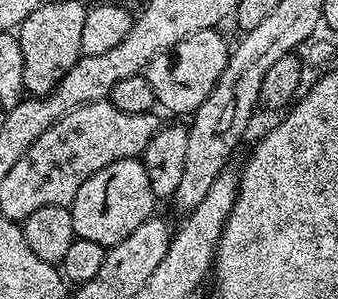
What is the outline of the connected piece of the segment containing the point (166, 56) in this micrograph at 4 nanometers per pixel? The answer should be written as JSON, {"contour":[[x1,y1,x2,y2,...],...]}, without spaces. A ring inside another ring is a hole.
{"contour":[[204,29,187,39,183,39,179,44,170,49,167,53,160,53,156,59,150,63,143,76,151,83,151,91,155,91,155,99,158,106,169,113,185,113,191,115,211,95,215,83,219,83,219,75,223,75,223,67,227,67,231,52,230,42,225,42,225,37,217,29]]}

